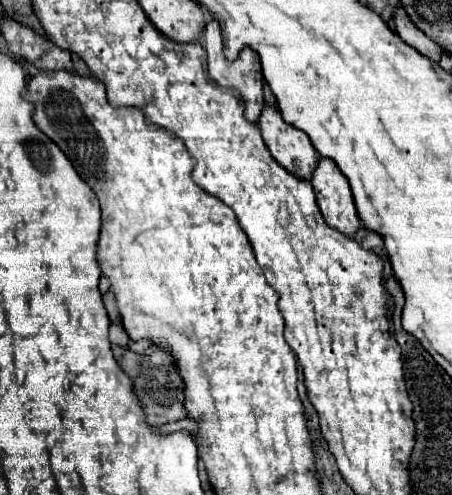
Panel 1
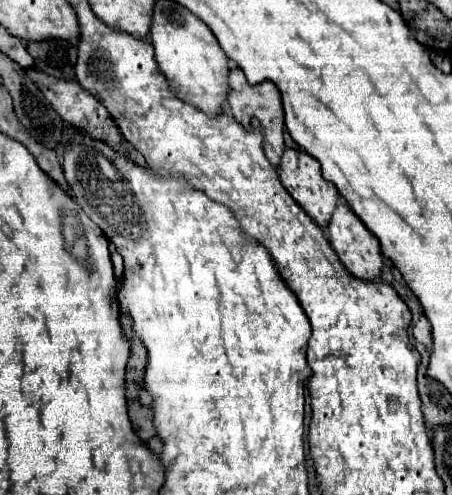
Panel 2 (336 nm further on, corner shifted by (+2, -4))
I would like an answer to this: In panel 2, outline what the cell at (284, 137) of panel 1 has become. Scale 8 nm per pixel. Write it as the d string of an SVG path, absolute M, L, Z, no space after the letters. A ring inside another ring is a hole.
M284 149L282 157L280 157L280 165L278 165L278 175L280 175L280 181L286 187L286 191L294 197L294 201L300 203L302 209L308 211L308 215L320 227L324 227L328 223L328 219L330 219L336 203L338 203L338 189L322 177L320 163L312 155L308 155L306 151Z

